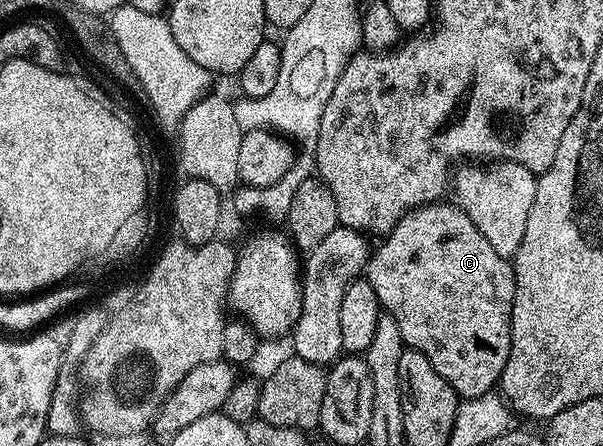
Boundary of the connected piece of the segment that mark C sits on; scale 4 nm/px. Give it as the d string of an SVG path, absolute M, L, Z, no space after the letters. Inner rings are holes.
M441 201L439 203L427 203L425 207L413 207L407 211L394 225L389 235L383 236L380 248L373 250L368 256L366 277L370 285L374 285L374 293L378 293L378 301L381 308L394 321L398 321L398 329L402 332L402 341L405 348L422 353L434 370L456 390L461 400L477 399L489 394L499 384L502 369L506 369L506 361L510 357L510 341L512 340L512 306L514 305L514 289L516 278L512 272L512 263L507 258L494 253L493 246L486 241L486 238L478 231L478 226L467 216L462 208L453 205L451 202Z

